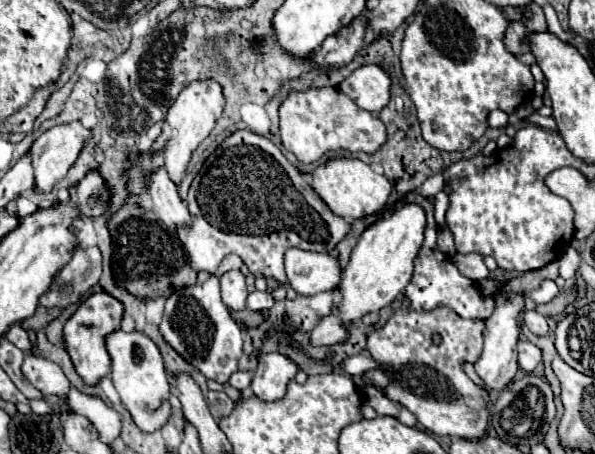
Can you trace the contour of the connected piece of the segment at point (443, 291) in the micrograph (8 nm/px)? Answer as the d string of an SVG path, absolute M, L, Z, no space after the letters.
M415 194L413 202L419 204L425 210L427 226L425 226L423 246L419 248L419 254L417 254L417 260L415 260L413 278L411 278L409 286L403 292L405 300L417 312L421 312L421 310L435 310L437 306L449 306L461 318L487 320L491 316L491 306L495 306L495 300L493 298L483 298L479 286L475 282L471 282L469 278L461 276L461 272L457 270L453 260L437 248L437 224L435 224L435 218L433 218L433 204L421 194Z

